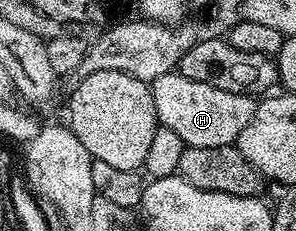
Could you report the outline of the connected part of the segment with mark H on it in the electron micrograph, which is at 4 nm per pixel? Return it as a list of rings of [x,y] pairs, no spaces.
[[[180,72],[159,76],[152,81],[151,89],[158,123],[176,132],[186,146],[219,148],[234,145],[253,115],[255,102],[250,95],[223,92],[223,88],[187,80]]]

